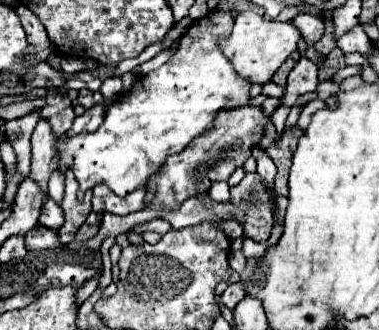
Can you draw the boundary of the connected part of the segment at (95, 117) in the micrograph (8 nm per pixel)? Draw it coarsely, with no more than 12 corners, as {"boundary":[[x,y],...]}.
{"boundary":[[103,103],[73,121],[69,137],[95,131],[103,123]]}

